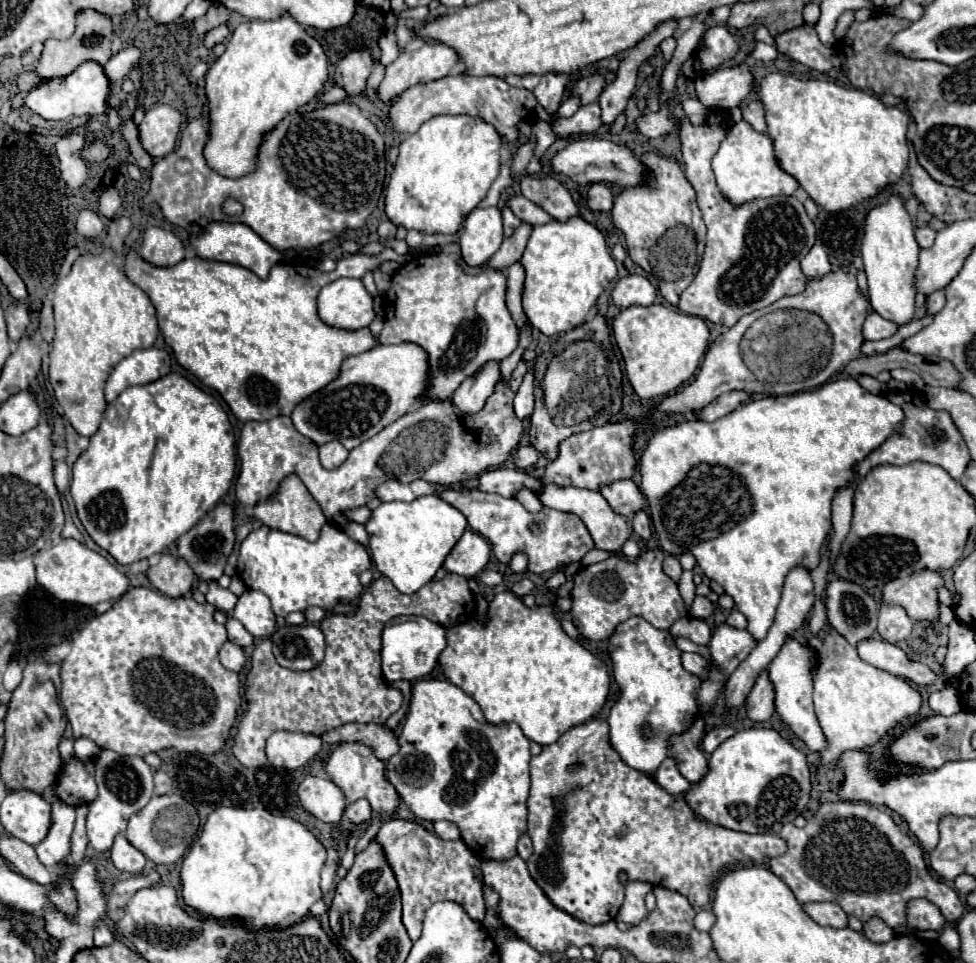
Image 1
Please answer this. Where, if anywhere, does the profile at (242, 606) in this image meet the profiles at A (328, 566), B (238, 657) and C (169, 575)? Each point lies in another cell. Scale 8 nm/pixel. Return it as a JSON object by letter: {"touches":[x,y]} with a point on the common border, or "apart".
{"A":{"touches":[267,598]},"B":"apart","C":"apart"}

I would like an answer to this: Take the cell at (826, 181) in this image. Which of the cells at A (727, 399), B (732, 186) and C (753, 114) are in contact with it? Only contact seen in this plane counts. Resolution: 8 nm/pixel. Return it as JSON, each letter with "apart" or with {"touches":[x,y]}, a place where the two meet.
{"A":"apart","B":{"touches":[778,160]},"C":{"touches":[765,112]}}

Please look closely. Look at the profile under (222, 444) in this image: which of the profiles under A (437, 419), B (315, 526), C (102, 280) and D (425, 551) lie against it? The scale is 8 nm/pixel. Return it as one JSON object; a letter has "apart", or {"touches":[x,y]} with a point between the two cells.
{"A":{"touches":[236,459]},"B":"apart","C":{"touches":[100,422]},"D":"apart"}

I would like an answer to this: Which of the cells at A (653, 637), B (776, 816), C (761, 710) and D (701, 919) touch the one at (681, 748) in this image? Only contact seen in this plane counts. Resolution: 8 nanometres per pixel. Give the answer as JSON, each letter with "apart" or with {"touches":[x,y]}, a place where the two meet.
{"A":{"touches":[677,733]},"B":{"touches":[705,773]},"C":"apart","D":"apart"}

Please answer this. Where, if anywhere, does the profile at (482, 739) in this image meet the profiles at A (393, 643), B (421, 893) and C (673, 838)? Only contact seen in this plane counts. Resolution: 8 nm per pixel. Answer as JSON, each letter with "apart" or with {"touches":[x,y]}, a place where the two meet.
{"A":{"touches":[418,679]},"B":{"touches":[469,849]},"C":{"touches":[528,794]}}

